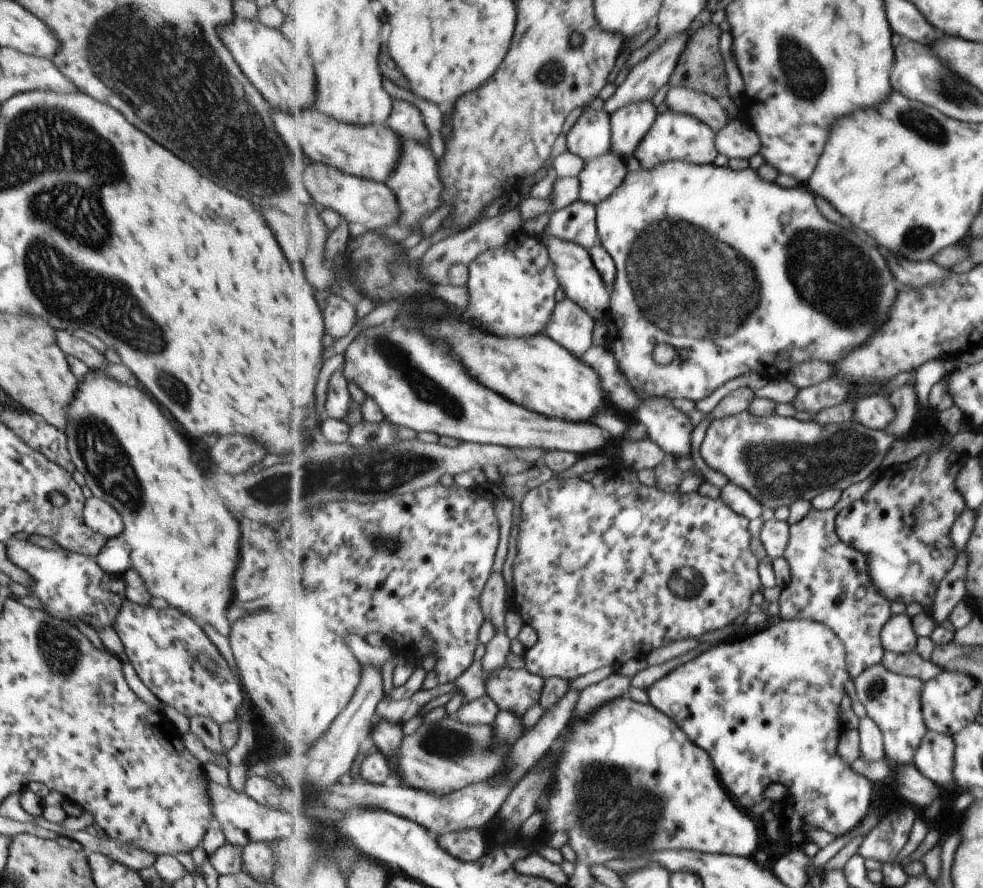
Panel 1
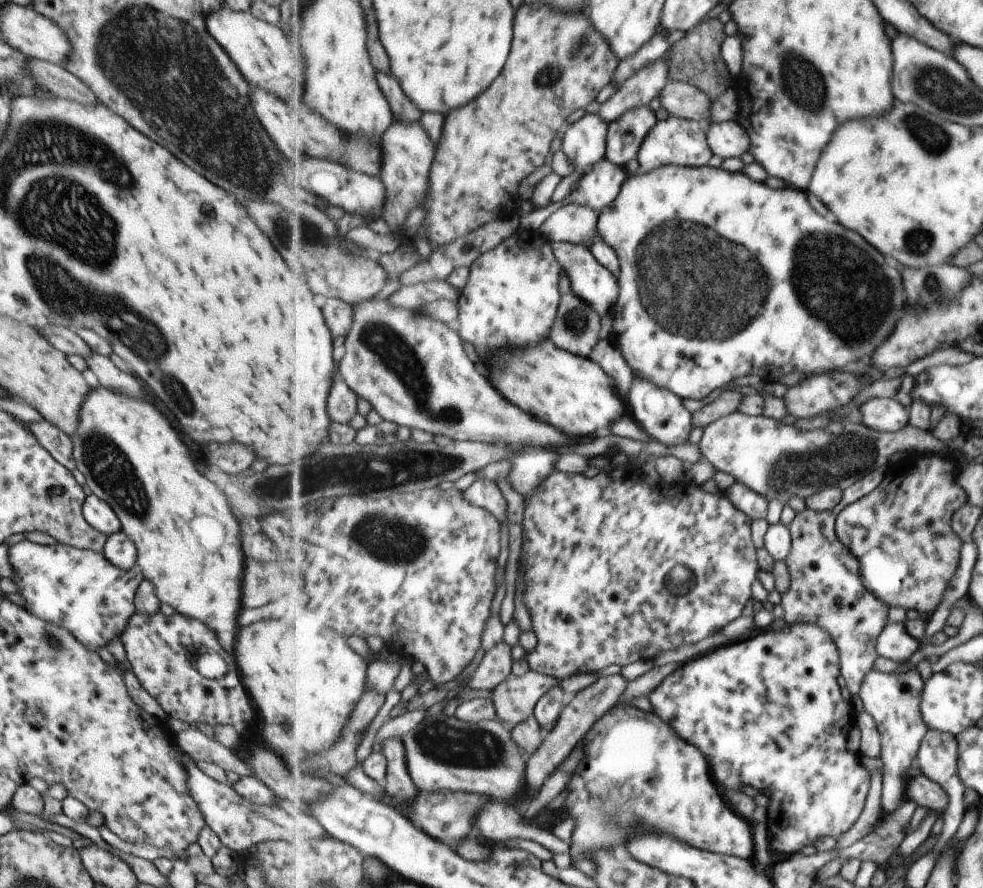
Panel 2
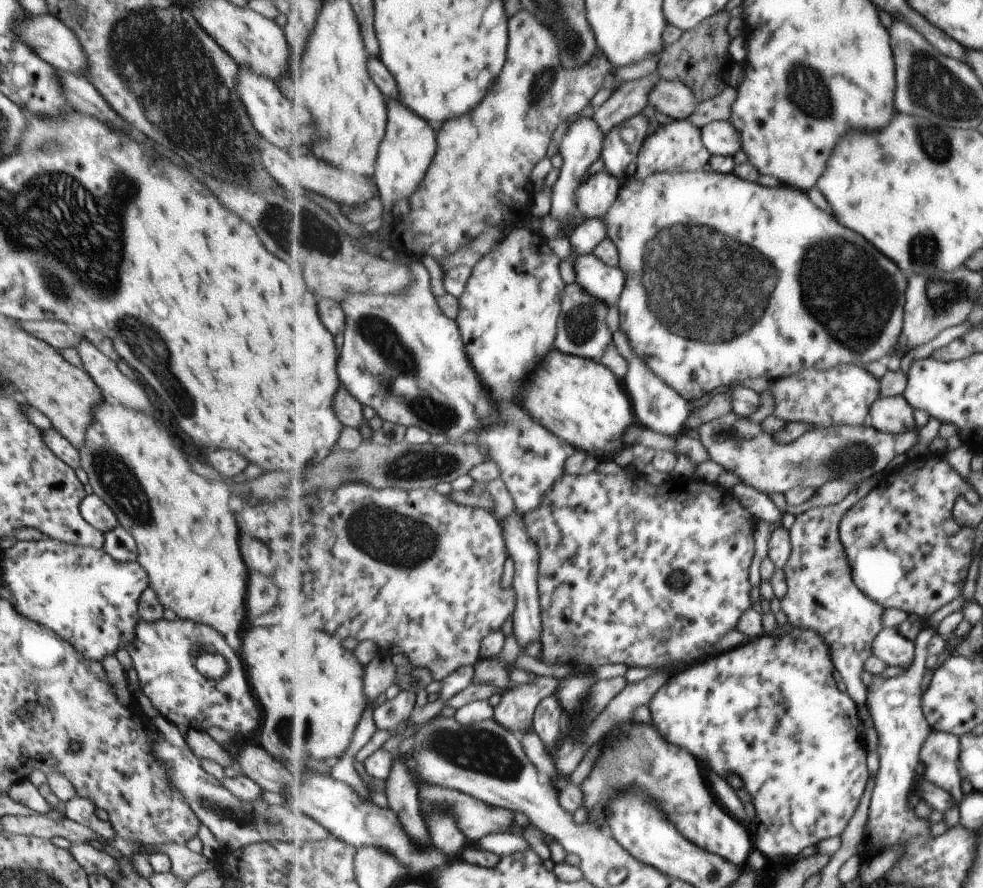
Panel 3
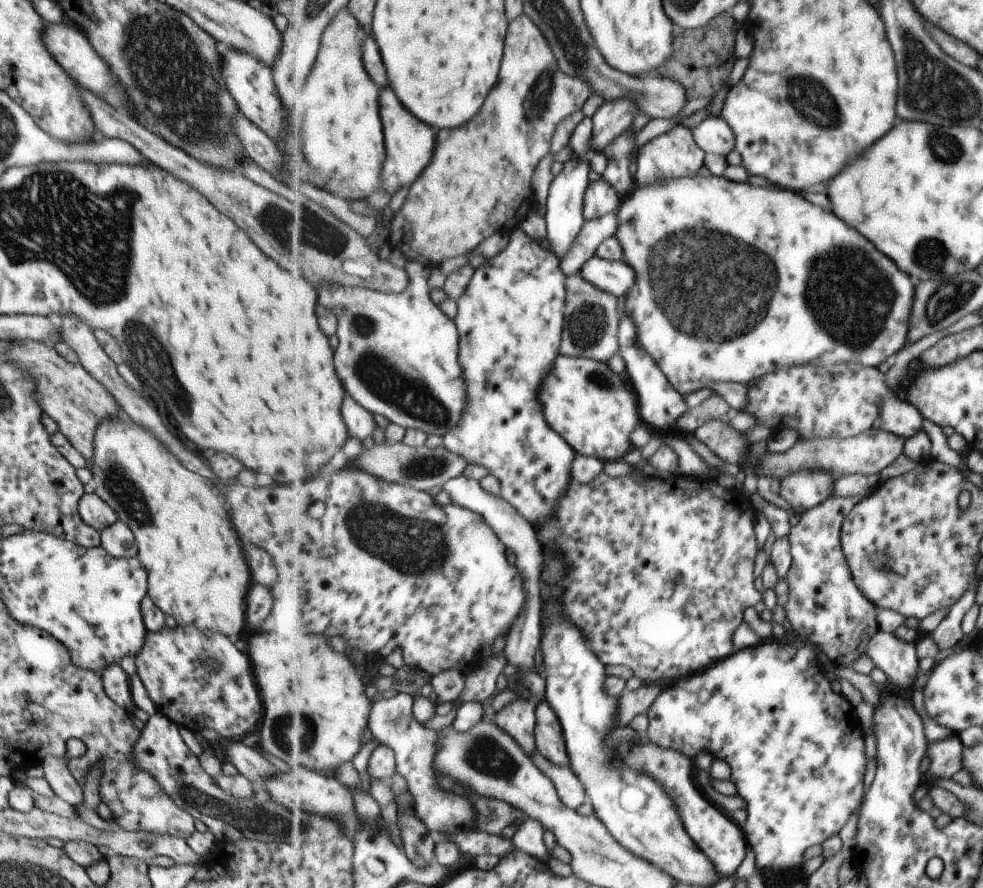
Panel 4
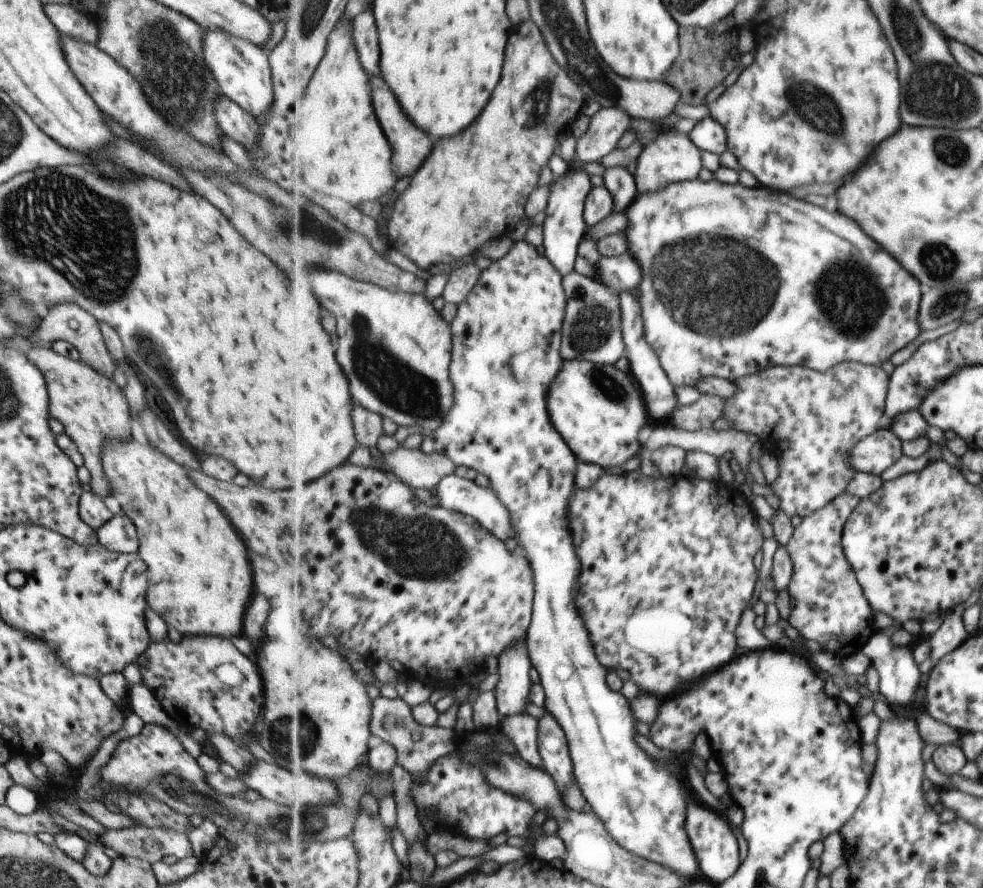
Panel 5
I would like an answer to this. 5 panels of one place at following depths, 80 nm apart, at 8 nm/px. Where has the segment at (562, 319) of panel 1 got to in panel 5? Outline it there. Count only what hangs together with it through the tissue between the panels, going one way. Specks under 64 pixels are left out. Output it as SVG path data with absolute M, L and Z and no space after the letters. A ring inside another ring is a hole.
M576 270L564 278L568 305L565 320L567 326L563 326L563 358L614 365L626 354L620 292L593 278L583 276Z

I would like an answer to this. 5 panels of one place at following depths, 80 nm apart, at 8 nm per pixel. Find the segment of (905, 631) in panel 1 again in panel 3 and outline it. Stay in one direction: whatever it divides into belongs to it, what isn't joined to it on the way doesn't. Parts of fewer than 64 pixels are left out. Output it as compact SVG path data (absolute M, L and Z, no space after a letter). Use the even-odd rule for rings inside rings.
M884 628L875 638L873 654L889 667L907 670L916 658L916 642L903 636L899 628Z

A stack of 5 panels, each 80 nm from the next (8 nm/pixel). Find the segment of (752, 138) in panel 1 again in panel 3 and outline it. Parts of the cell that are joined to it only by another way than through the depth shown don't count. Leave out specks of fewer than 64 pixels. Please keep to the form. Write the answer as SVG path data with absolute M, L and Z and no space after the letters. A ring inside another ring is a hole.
M729 121L711 122L701 128L701 138L711 155L733 157L743 150L739 130Z

